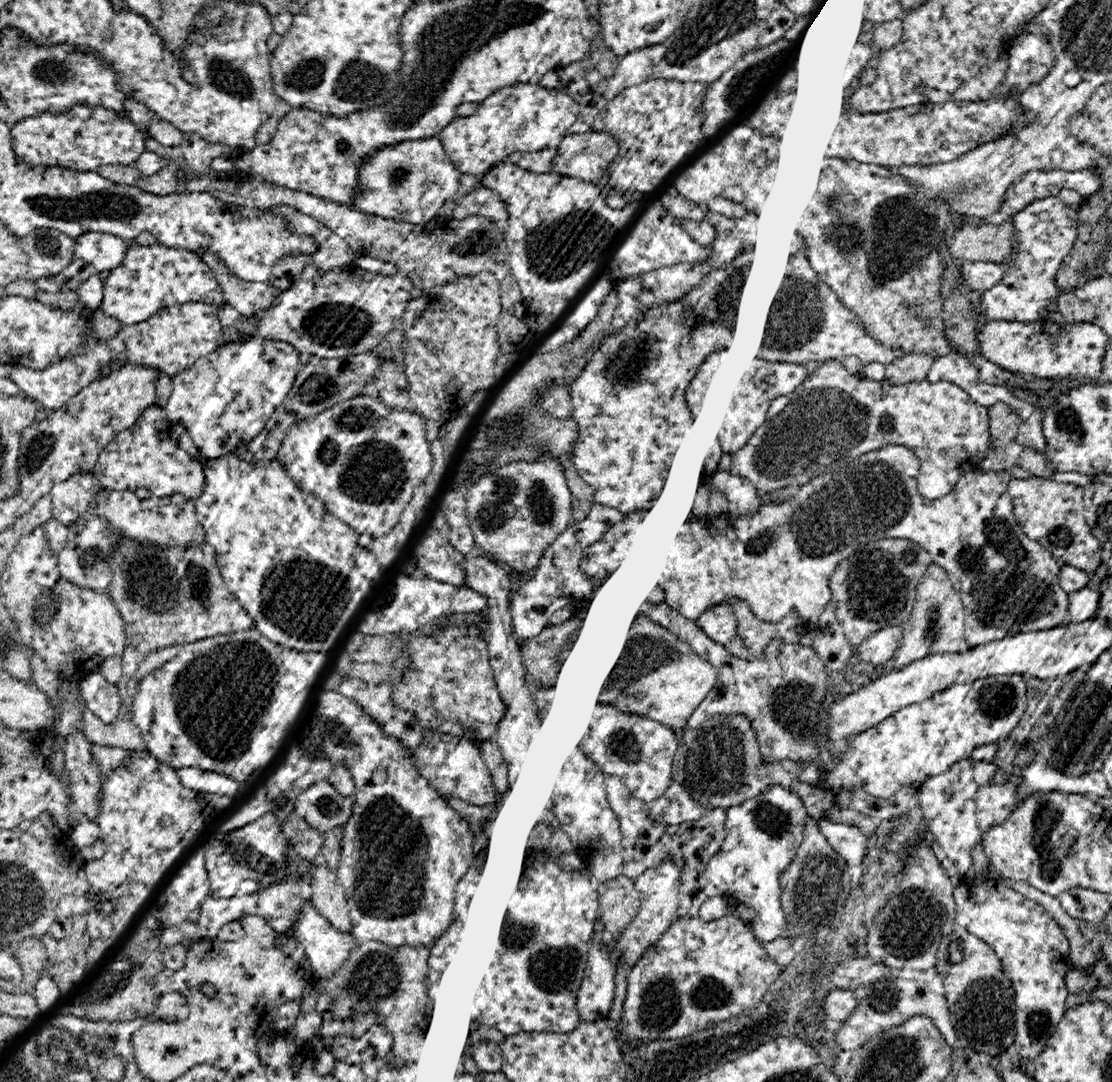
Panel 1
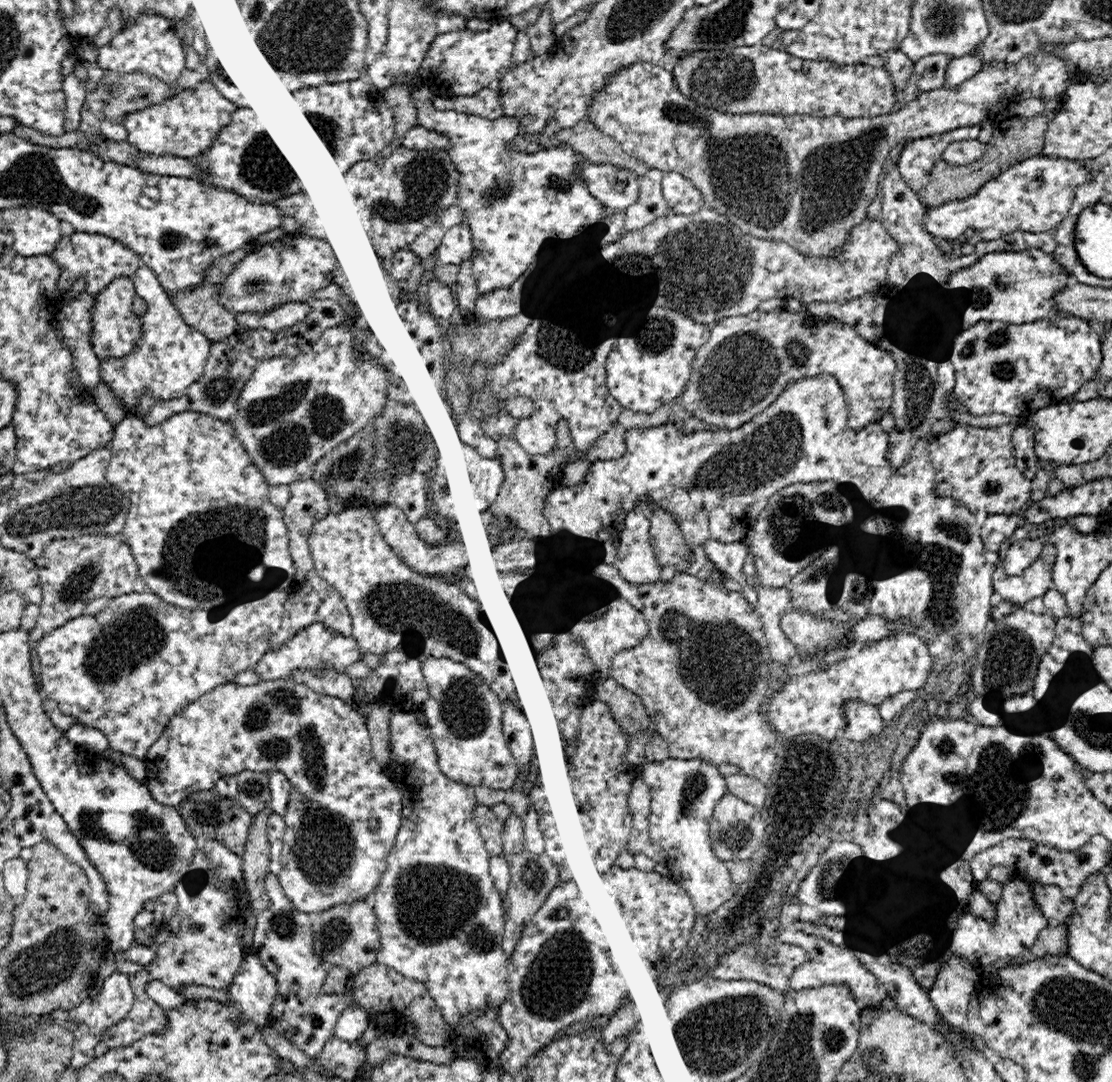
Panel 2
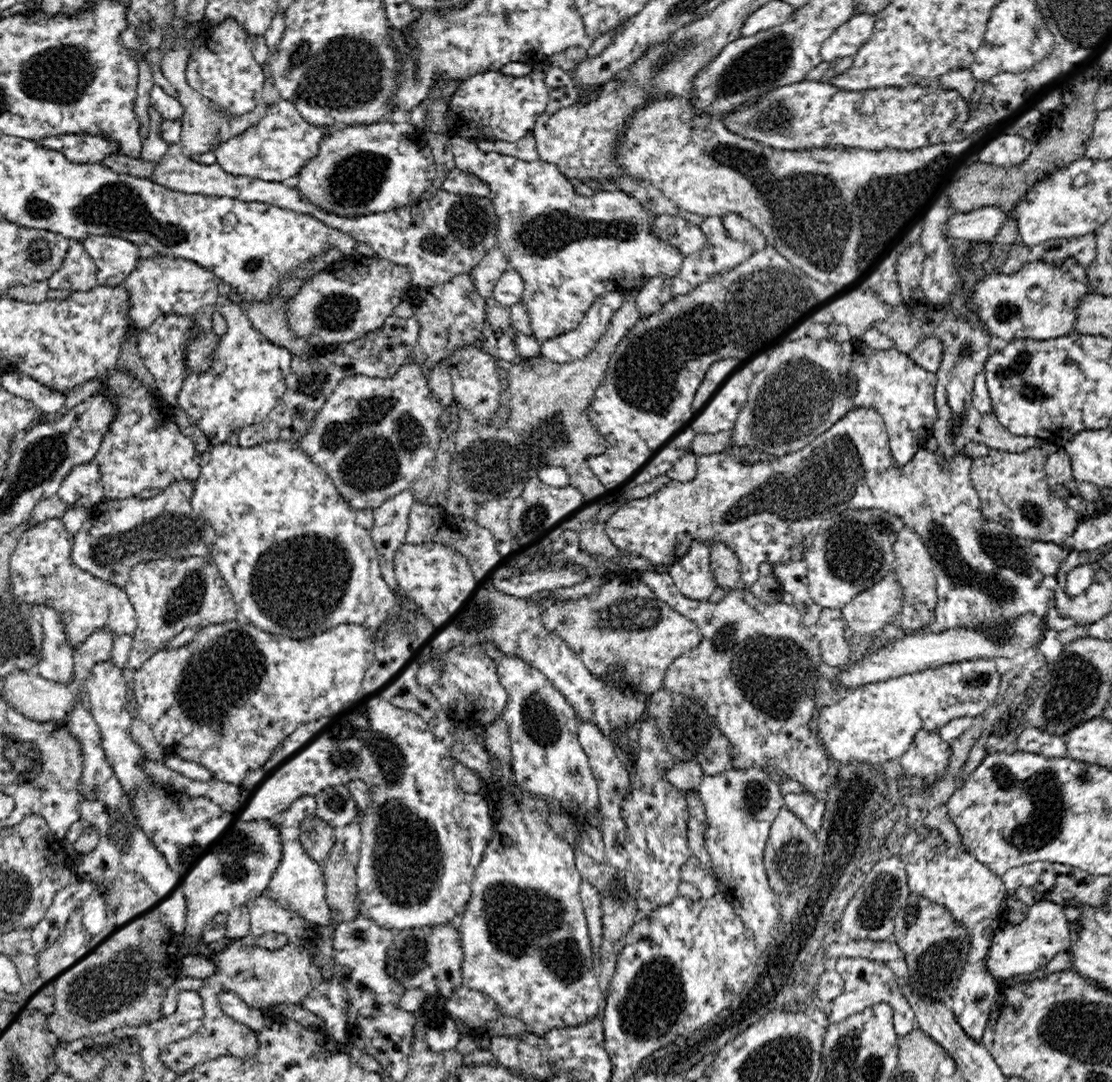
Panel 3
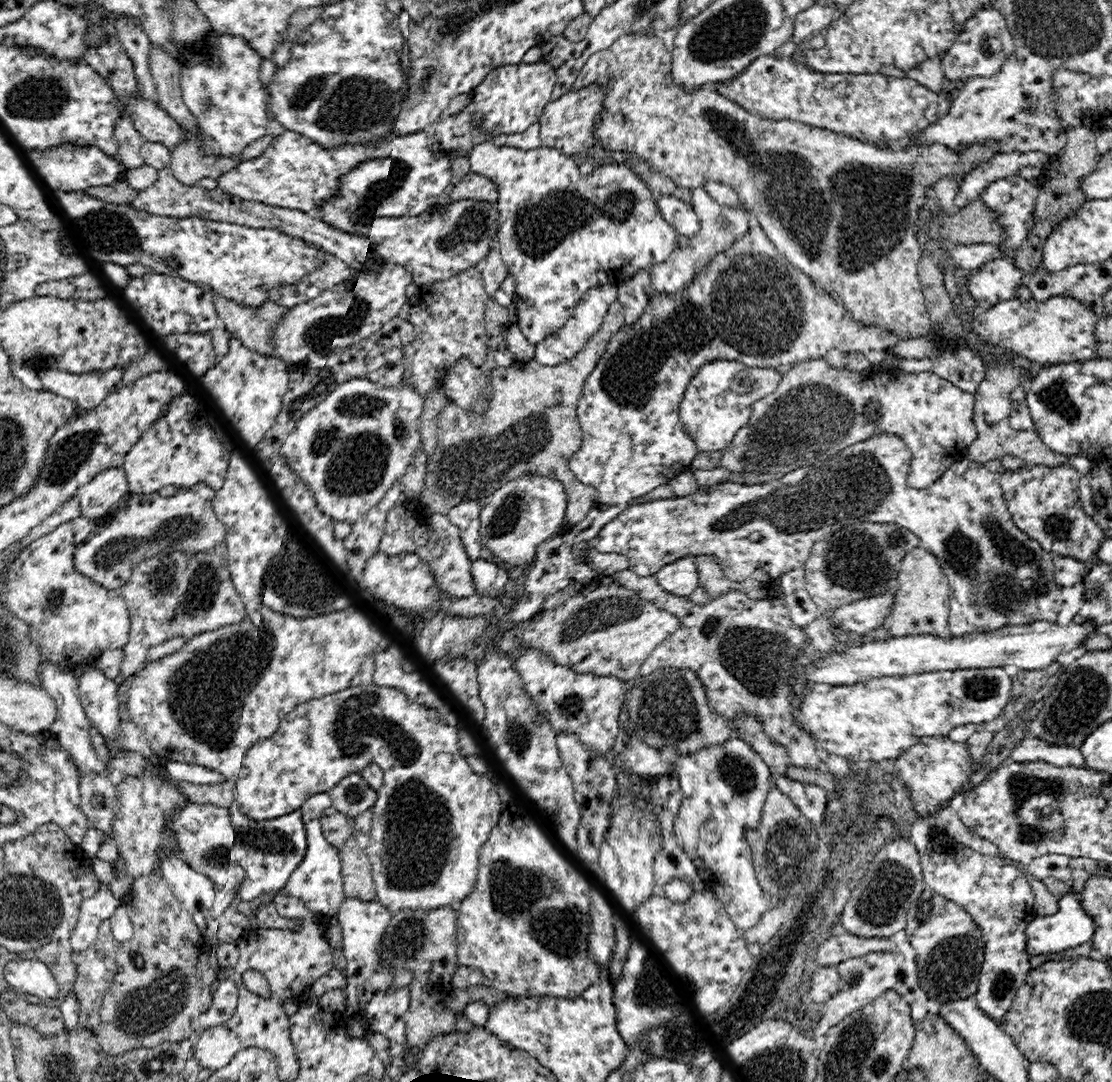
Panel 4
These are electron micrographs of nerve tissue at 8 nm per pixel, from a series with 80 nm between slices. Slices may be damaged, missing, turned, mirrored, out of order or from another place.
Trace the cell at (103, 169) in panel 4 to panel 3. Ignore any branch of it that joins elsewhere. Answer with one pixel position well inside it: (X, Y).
(84, 149)

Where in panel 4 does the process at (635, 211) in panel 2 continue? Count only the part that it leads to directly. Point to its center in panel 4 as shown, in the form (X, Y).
(716, 228)

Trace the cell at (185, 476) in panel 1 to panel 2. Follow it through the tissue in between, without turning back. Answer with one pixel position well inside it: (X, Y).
(3, 319)

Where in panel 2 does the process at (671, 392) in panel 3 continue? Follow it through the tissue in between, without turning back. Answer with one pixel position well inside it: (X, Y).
(695, 263)

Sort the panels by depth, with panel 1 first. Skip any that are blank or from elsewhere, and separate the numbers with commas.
1, 4, 3, 2

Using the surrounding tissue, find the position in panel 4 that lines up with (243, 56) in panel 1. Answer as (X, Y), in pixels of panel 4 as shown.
(232, 79)

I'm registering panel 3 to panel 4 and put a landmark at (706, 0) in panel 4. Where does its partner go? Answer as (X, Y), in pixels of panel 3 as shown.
(721, 37)

